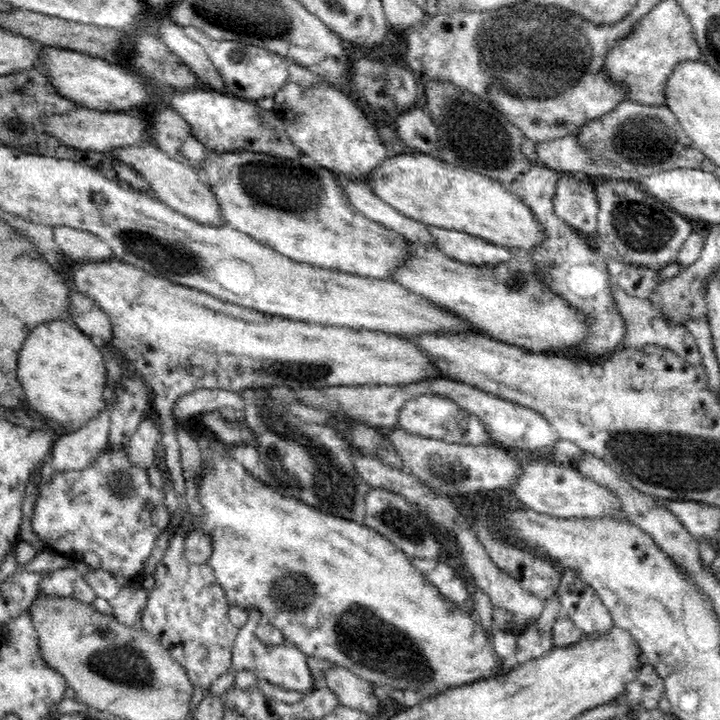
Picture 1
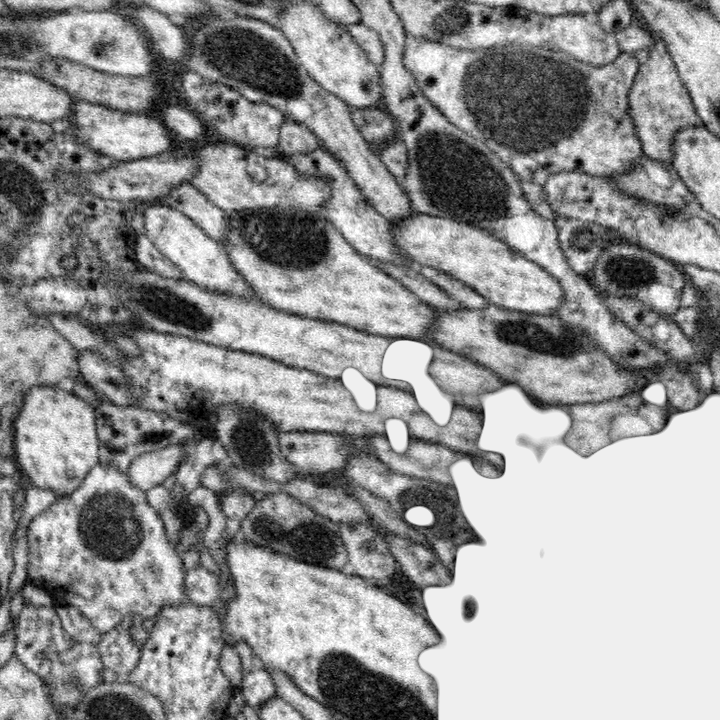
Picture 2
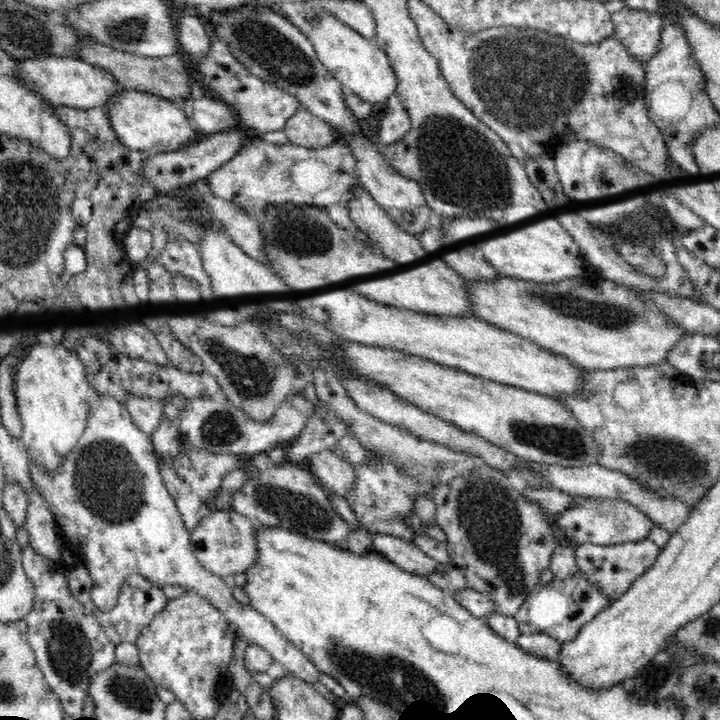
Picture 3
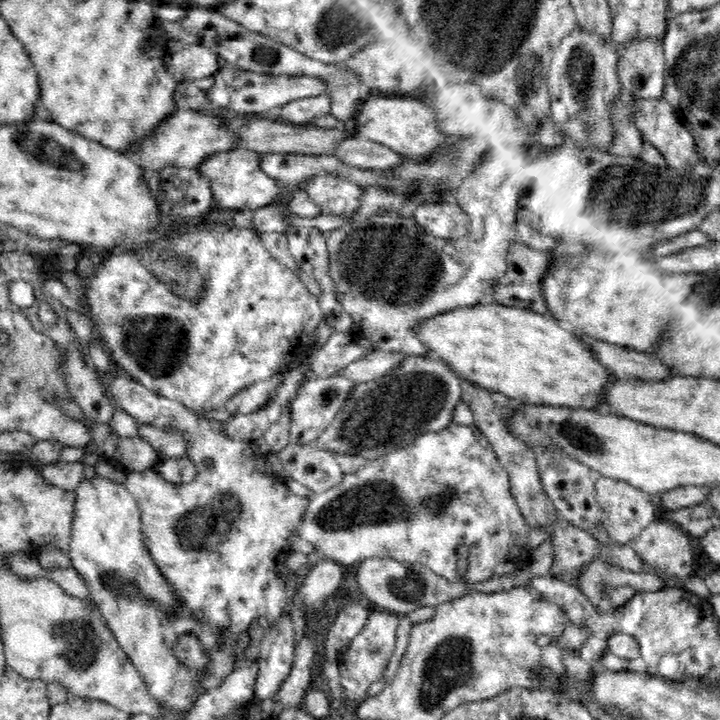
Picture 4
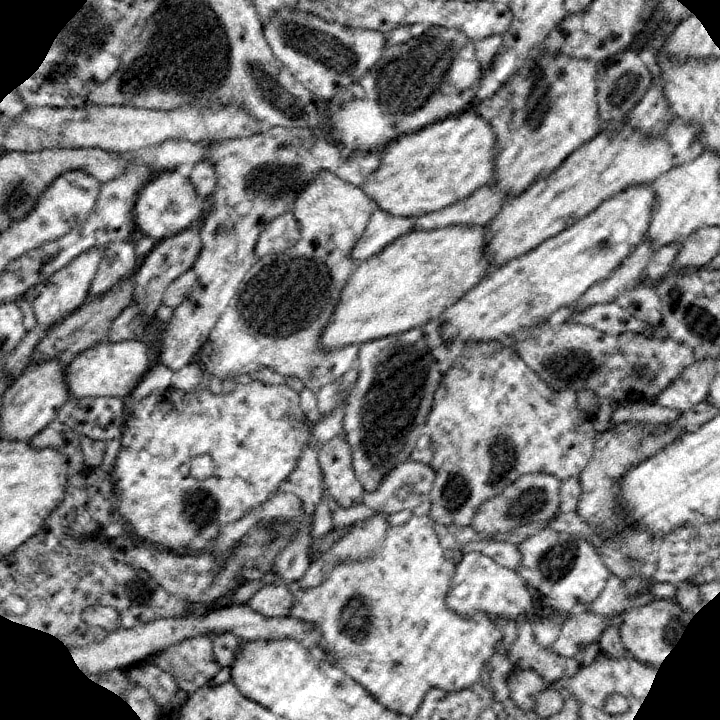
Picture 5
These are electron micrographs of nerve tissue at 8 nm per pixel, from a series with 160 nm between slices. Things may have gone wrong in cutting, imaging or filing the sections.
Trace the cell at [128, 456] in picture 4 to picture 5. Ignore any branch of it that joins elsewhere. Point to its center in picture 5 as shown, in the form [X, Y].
[273, 600]

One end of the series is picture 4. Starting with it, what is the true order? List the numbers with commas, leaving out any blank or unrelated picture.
4, 5, 3, 2, 1

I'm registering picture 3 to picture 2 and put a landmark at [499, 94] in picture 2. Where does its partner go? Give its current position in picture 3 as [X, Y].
[498, 77]

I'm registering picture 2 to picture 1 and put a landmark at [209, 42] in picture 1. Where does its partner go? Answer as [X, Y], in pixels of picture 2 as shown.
[194, 89]

